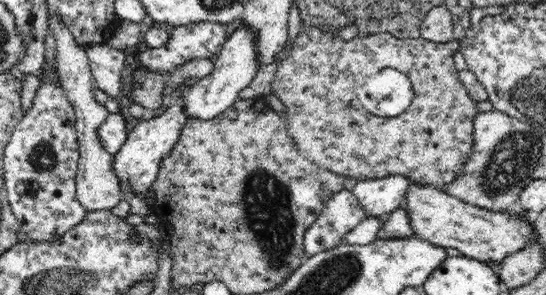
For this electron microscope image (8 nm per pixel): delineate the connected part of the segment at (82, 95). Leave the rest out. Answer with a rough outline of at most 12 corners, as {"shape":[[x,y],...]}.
{"shape":[[59,16],[56,66],[76,114],[80,148],[76,195],[85,210],[123,198],[98,128],[108,112],[91,87],[85,48]]}

